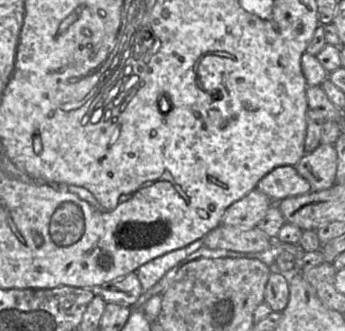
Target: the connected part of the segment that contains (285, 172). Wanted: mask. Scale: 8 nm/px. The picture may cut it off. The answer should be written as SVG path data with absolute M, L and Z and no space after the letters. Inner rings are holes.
M291 165L274 168L258 182L256 188L268 195L273 203L312 191L310 183Z

